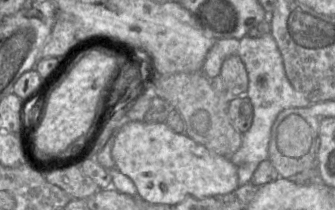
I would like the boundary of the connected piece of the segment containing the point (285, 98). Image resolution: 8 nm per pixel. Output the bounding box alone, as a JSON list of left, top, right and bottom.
[201,33,311,186]

